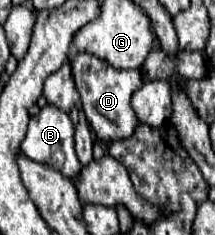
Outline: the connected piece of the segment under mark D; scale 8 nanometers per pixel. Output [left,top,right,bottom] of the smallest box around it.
[71,53,143,141]

